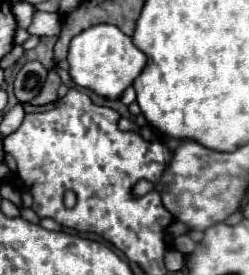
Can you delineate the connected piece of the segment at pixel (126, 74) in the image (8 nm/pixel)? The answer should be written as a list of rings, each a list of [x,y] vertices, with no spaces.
[[[103,23],[93,25],[71,39],[67,61],[69,61],[69,75],[79,87],[91,89],[107,99],[121,99],[123,91],[141,75],[147,57],[119,27]]]

